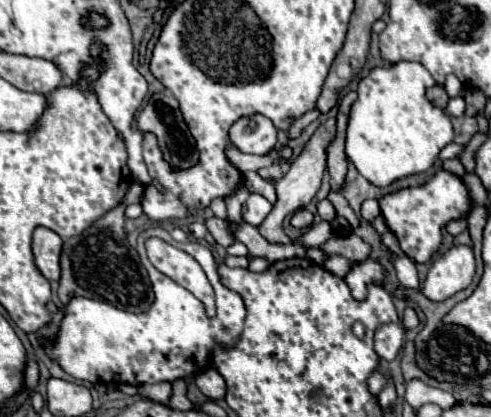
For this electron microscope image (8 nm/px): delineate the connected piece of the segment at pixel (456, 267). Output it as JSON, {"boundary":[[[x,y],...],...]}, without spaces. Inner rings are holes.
{"boundary":[[[455,245],[445,251],[429,269],[423,295],[431,301],[443,301],[469,287],[475,275],[475,257],[469,245]]]}

